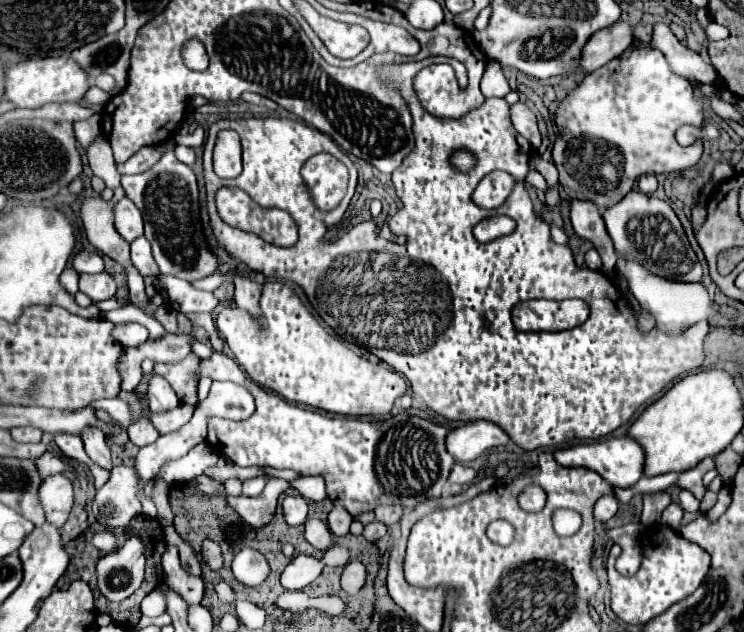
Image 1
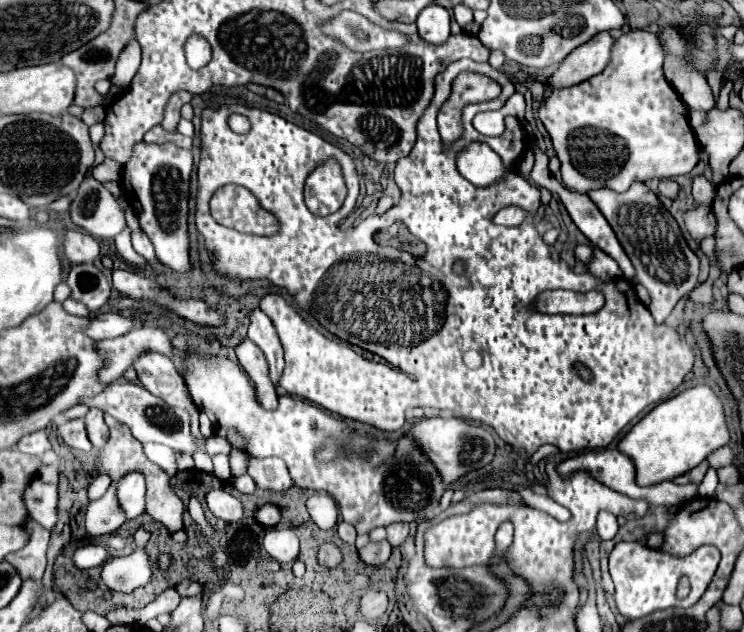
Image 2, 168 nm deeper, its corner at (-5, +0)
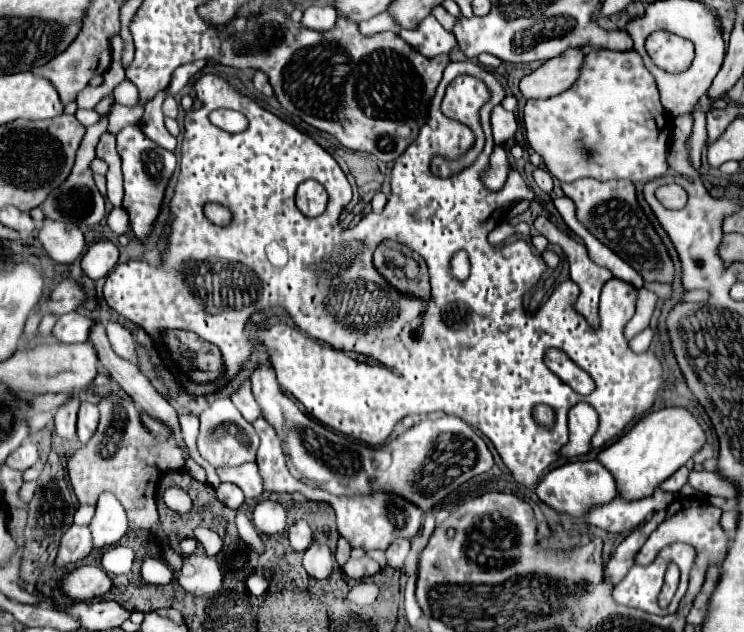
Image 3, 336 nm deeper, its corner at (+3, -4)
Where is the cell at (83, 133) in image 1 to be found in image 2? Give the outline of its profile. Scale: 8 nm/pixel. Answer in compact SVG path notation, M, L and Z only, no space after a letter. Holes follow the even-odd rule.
M90 107L90 109L84 109L82 117L80 117L88 127L96 125L96 123L102 123L104 121L104 107Z

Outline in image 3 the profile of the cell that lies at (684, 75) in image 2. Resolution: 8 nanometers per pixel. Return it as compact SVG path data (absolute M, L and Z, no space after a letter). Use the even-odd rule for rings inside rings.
M694 107L692 117L694 117L694 131L692 137L688 141L690 147L690 157L692 157L692 165L698 169L700 167L700 159L702 159L702 151L706 149L706 111L708 107Z

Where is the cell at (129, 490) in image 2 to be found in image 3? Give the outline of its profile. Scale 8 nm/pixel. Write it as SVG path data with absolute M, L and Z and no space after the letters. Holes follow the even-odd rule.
M104 493L98 499L96 513L88 525L92 533L92 547L104 549L120 541L128 531L128 519L124 513L124 507L112 493Z

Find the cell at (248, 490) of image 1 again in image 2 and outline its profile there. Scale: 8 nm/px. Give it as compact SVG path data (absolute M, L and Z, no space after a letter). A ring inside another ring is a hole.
M242 475L242 477L236 477L234 481L234 487L240 491L240 493L254 493L258 487L254 483L254 479L250 475Z

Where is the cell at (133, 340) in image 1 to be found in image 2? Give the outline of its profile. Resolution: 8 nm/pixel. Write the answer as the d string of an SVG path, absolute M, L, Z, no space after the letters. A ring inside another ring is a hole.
M100 313L98 317L90 319L90 327L86 329L86 333L94 341L102 341L102 339L122 337L134 327L136 327L136 321L132 317L124 317L118 313Z

